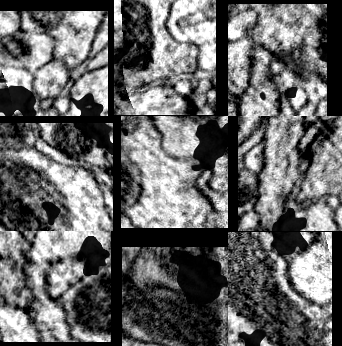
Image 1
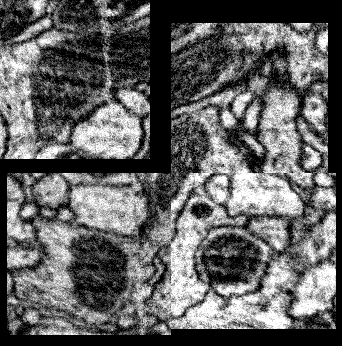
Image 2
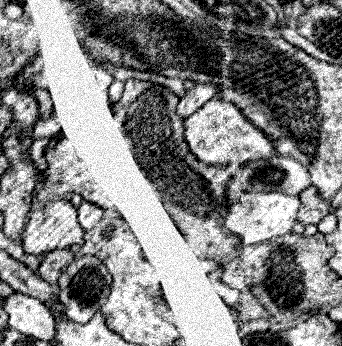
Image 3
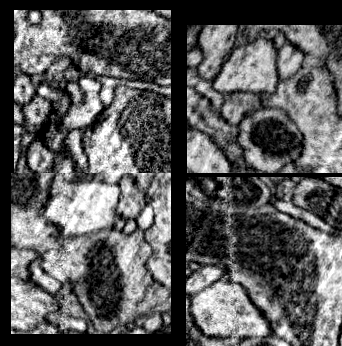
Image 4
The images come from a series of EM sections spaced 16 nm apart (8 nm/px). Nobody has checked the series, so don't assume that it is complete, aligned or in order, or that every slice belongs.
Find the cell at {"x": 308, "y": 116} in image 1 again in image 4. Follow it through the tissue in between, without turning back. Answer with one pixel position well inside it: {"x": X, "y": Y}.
{"x": 76, "y": 93}

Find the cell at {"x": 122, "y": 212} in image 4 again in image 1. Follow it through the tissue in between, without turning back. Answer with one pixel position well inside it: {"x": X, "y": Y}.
{"x": 48, "y": 83}

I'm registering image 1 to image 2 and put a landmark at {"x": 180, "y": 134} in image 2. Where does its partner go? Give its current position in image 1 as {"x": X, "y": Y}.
{"x": 243, "y": 239}

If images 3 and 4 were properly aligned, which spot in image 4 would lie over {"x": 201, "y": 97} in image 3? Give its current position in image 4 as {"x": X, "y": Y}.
{"x": 209, "y": 278}

